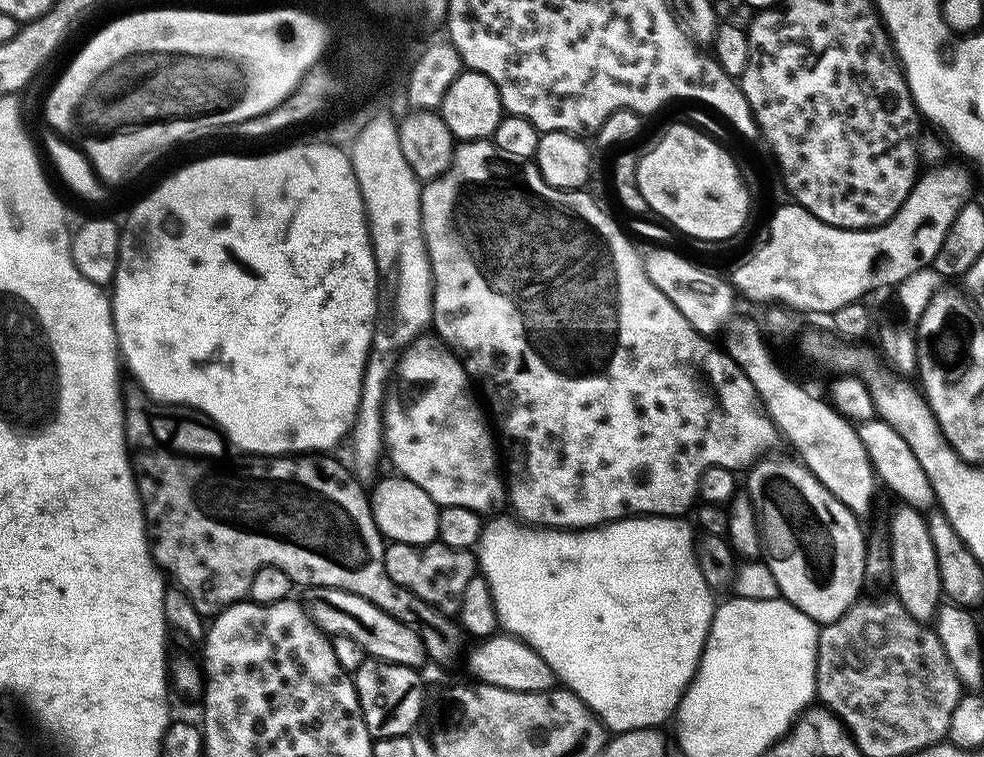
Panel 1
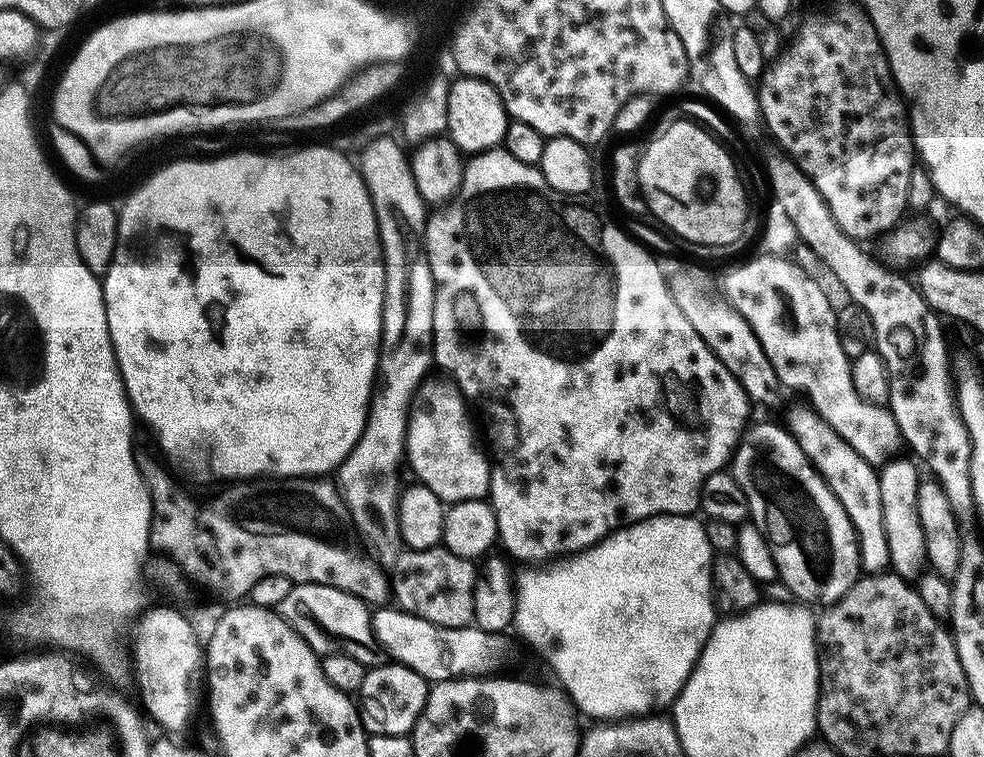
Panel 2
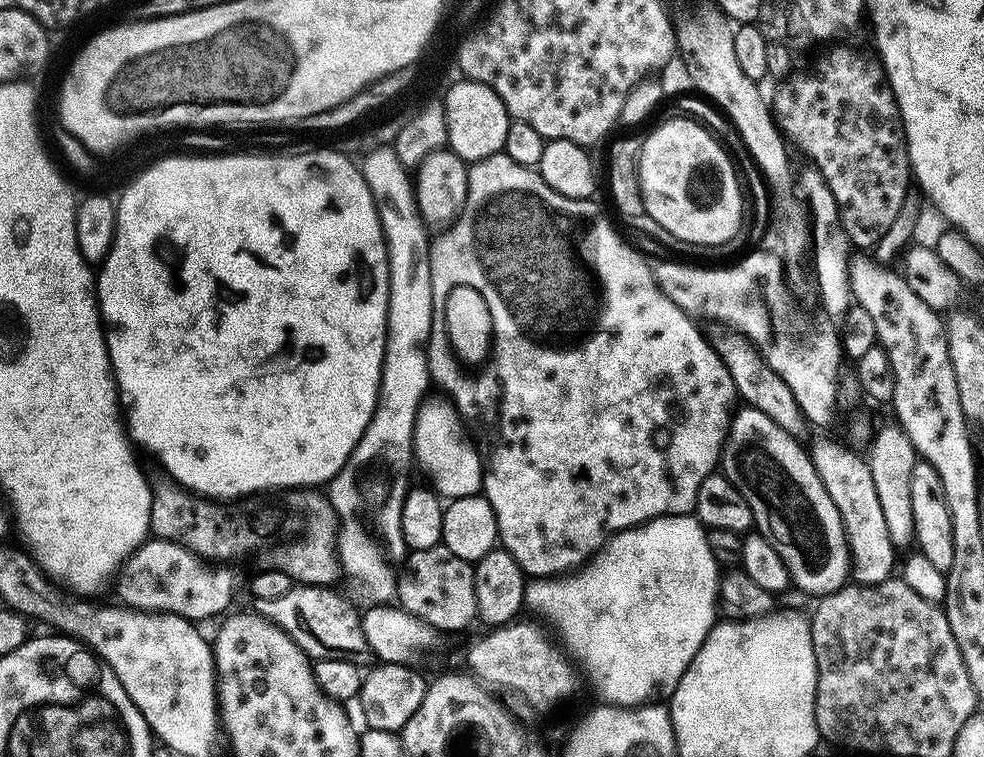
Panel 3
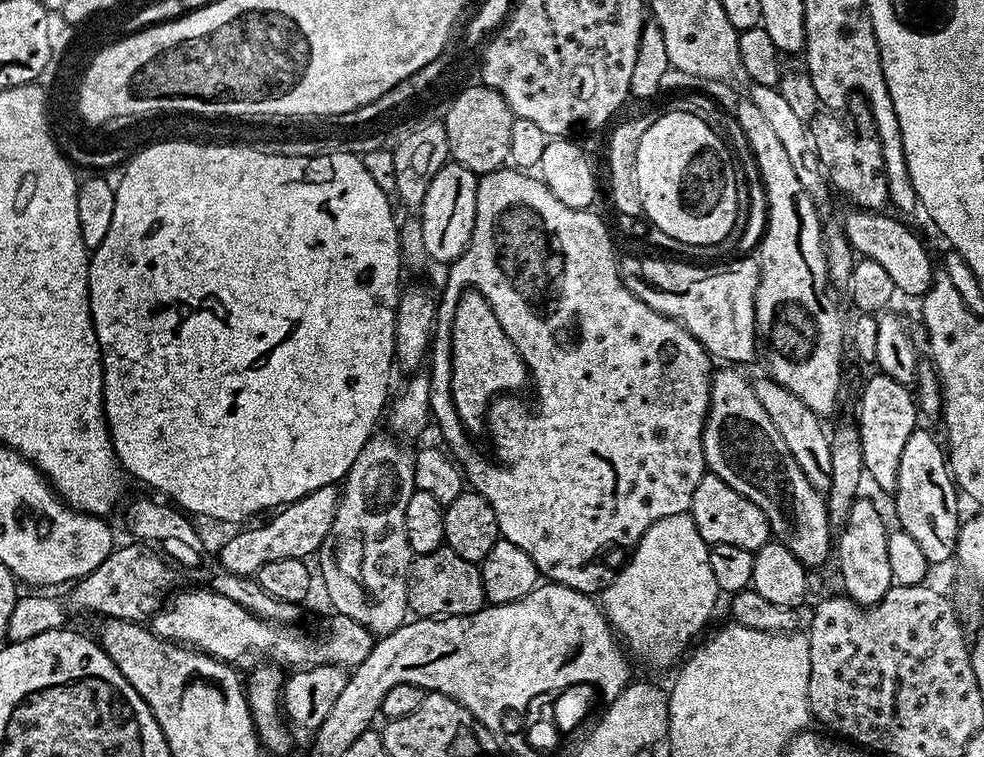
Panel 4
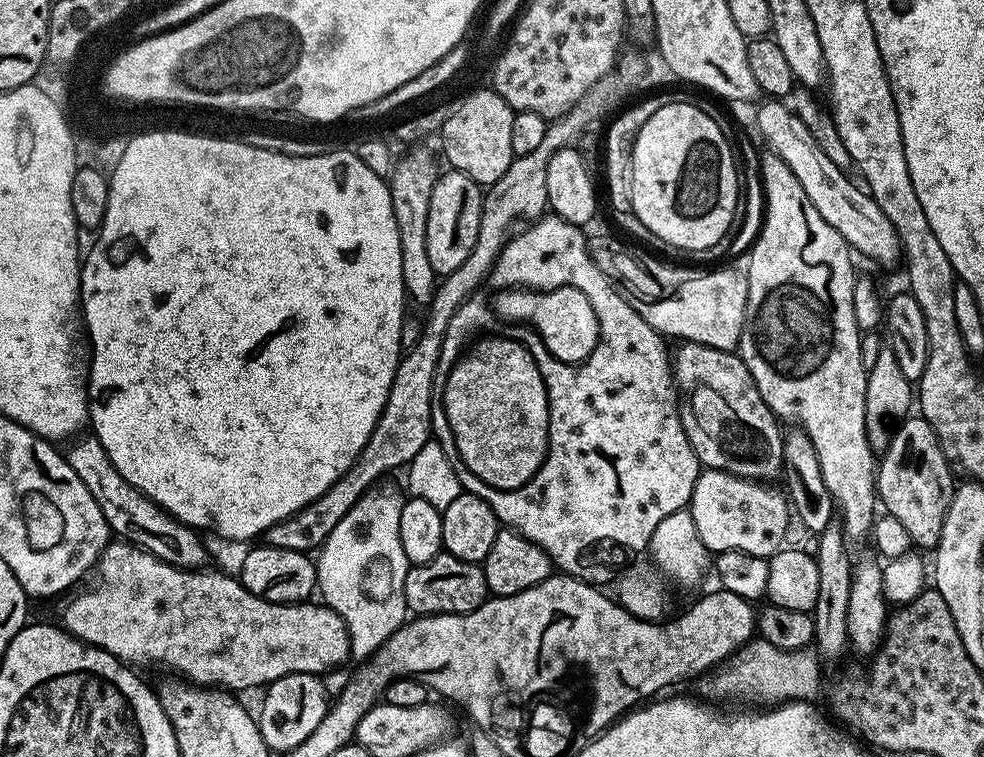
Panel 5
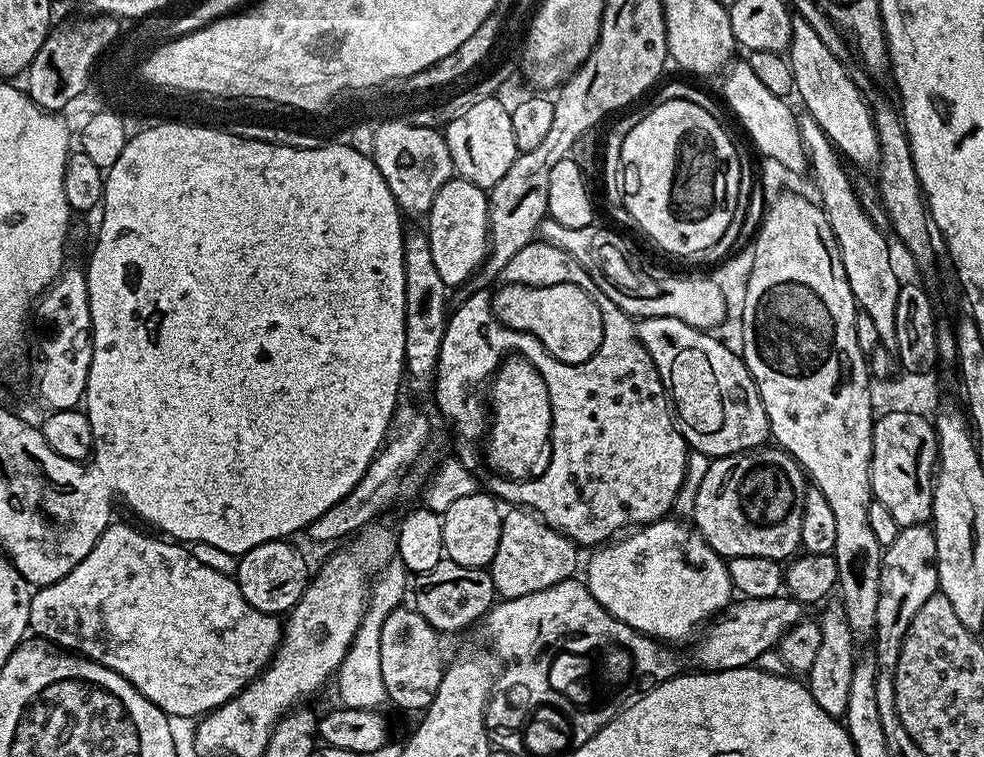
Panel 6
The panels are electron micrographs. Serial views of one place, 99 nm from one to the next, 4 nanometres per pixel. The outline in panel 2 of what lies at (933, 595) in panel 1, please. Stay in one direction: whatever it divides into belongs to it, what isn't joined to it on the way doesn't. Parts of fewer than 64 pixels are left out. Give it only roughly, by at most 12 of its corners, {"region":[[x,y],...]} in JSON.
{"region":[[879,471],[891,571],[915,581],[928,555],[918,522],[921,473]]}

